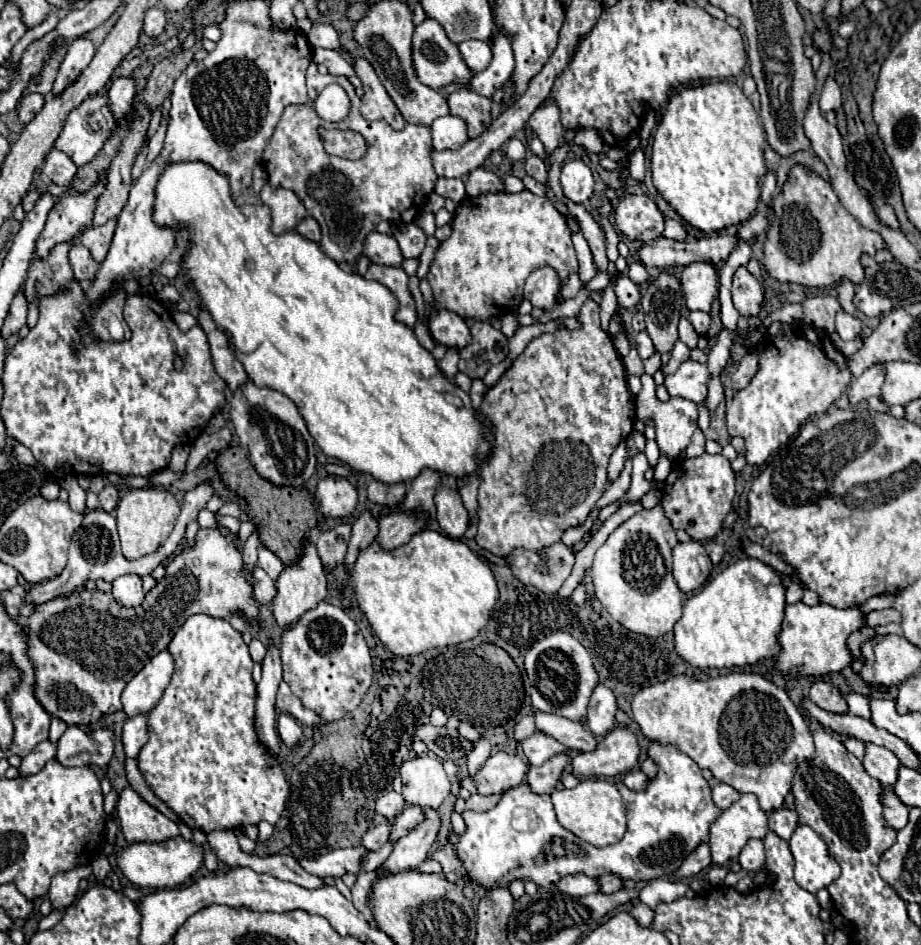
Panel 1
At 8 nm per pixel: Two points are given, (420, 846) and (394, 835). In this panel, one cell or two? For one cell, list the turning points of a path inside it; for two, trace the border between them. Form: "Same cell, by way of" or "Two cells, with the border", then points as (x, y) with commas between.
Two cells, with the border (395, 844), (403, 836), (406, 836), (413, 828), (415, 828), (415, 826), (419, 824), (419, 822), (423, 819), (423, 807)

